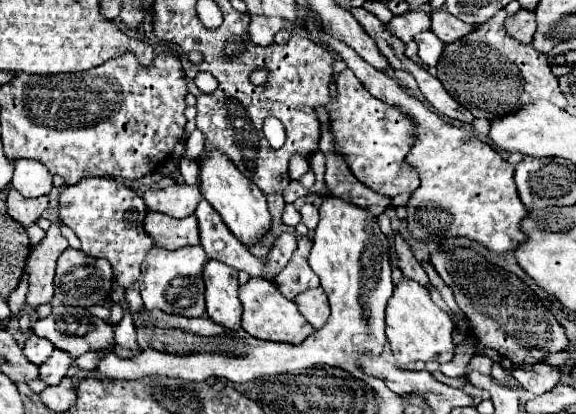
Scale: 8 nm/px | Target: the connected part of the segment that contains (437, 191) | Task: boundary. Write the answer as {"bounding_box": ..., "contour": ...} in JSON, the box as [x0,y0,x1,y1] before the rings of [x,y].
{"bounding_box":[319,31,527,253],"contour":[[[323,31],[319,33],[319,39],[343,57],[347,67],[357,75],[363,87],[373,93],[373,97],[389,105],[397,105],[419,123],[417,141],[405,159],[421,179],[421,185],[413,191],[407,203],[407,231],[413,239],[429,243],[431,239],[439,239],[437,233],[441,231],[449,237],[467,237],[477,241],[493,253],[513,251],[521,241],[525,241],[519,221],[527,215],[527,209],[517,195],[517,187],[513,183],[515,167],[509,161],[505,161],[489,143],[483,143],[473,135],[467,137],[465,129],[441,121],[437,113],[429,111],[421,101],[409,95],[397,79],[391,79],[383,71],[367,65],[367,61],[363,61],[343,41],[333,39]]]}

